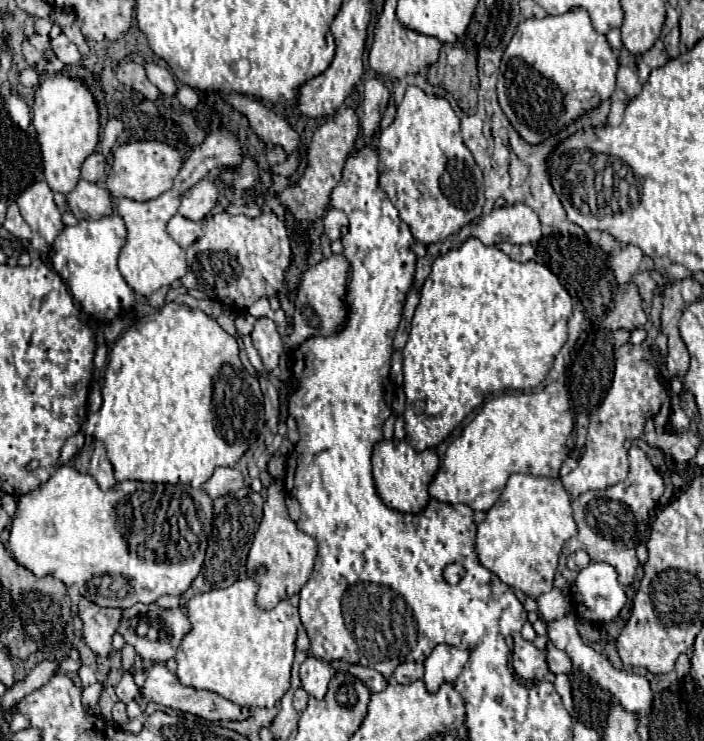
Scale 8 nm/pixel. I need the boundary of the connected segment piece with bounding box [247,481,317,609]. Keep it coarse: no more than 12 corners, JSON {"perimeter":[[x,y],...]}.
{"perimeter":[[285,487],[267,489],[247,577],[257,607],[301,591],[317,541],[285,509]]}

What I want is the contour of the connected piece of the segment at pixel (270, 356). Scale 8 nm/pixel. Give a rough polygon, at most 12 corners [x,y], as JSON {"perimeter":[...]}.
{"perimeter":[[261,317],[251,331],[253,345],[273,371],[283,341],[271,319]]}

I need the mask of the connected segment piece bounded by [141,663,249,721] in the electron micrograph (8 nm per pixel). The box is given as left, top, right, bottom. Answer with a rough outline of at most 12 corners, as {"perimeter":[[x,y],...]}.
{"perimeter":[[163,663],[143,697],[207,721],[245,719],[249,711],[213,691],[179,683]]}

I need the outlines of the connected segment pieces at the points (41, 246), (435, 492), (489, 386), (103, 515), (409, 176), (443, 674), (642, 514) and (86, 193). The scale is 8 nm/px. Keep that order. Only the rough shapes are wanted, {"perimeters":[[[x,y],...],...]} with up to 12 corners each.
{"perimeters":[[[37,181],[17,205],[33,229],[31,245],[49,253],[65,227],[53,191]],[[567,389],[489,399],[429,495],[489,511],[513,473],[559,479]],[[469,237],[433,263],[407,345],[405,431],[437,447],[541,385],[573,299]],[[61,465],[9,551],[99,607],[183,595],[213,499]],[[415,85],[381,131],[379,185],[413,237],[481,215],[483,173]],[[437,645],[425,659],[423,681],[437,693],[455,683],[469,651]],[[639,447],[629,473],[571,503],[593,561],[629,587],[663,477]],[[83,179],[67,195],[77,219],[113,213],[107,189]]]}

